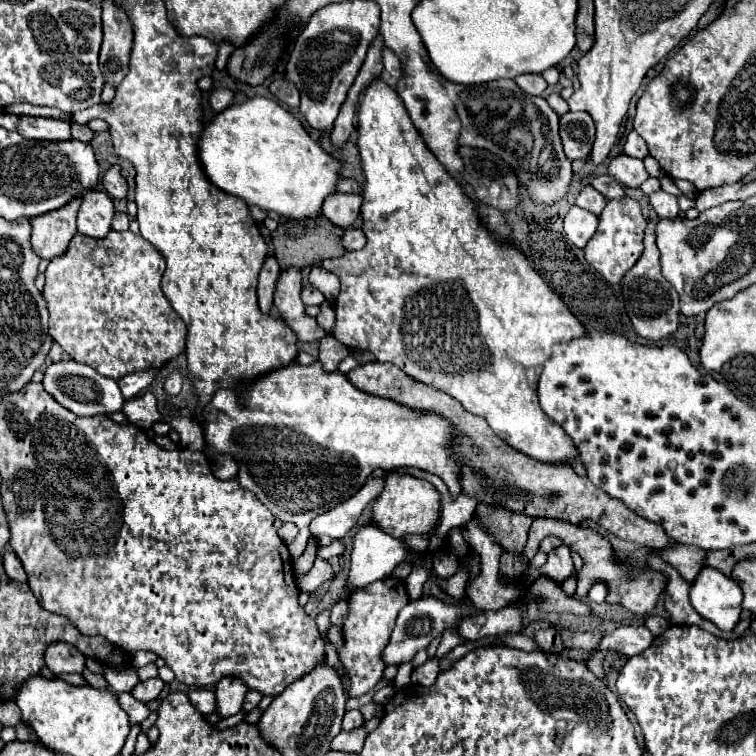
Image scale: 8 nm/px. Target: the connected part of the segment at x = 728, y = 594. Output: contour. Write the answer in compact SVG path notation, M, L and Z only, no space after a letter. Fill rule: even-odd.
M704 566L690 584L690 604L702 618L730 632L742 612L742 590L736 580L716 568Z

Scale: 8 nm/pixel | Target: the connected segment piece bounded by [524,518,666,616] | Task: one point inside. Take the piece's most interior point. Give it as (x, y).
(638, 591)

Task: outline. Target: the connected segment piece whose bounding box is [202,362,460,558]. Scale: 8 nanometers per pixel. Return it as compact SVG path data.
M314 362L314 364L310 364L310 366L290 364L290 366L284 366L284 368L280 368L280 370L262 374L260 378L256 378L256 380L252 380L252 382L238 382L238 388L236 388L236 390L226 388L226 390L214 392L212 400L210 400L210 402L204 406L204 410L202 410L202 428L204 428L204 442L206 442L204 454L206 454L208 458L216 458L216 456L222 456L222 454L234 456L234 460L238 462L238 468L240 468L240 470L238 470L238 482L240 482L240 486L246 488L248 492L256 494L256 498L274 514L274 518L294 522L294 524L300 528L296 540L288 546L292 558L298 558L298 556L304 552L304 548L306 548L306 544L308 544L308 540L310 540L310 530L308 530L310 522L312 522L318 514L328 512L330 508L334 508L334 506L346 502L350 496L354 496L354 494L364 486L364 482L368 480L368 476L370 476L376 468L382 468L384 472L394 470L394 468L400 468L400 466L420 468L420 470L426 470L426 472L432 472L432 474L440 476L440 478L446 482L450 494L452 494L454 498L456 498L456 494L458 494L458 472L460 472L460 464L456 464L456 458L454 458L452 450L450 450L450 434L452 434L452 432L448 430L448 428L450 428L448 422L444 422L438 414L426 414L426 412L420 412L420 414L418 414L418 410L410 410L410 408L406 408L406 406L402 406L402 404L396 404L396 402L392 402L392 400L378 398L378 396L372 396L372 394L364 394L362 390L358 390L356 386L352 386L344 374L340 374L340 372L326 372L326 370L320 366L320 362Z

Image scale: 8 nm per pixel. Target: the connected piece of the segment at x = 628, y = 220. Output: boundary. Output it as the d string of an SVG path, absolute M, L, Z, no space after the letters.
M622 198L622 200L610 200L606 208L600 214L600 226L592 240L586 244L584 254L592 268L596 268L604 280L610 284L618 284L622 276L636 264L636 260L642 254L642 236L646 228L646 218L642 214L640 202L634 198Z

